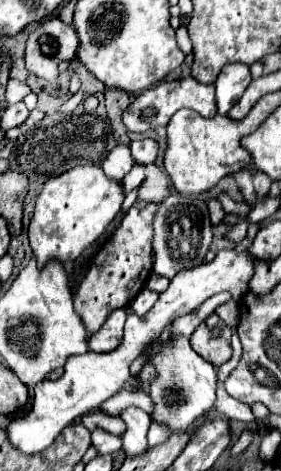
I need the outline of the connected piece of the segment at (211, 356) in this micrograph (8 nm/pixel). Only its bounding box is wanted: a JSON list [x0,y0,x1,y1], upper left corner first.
[190,313,232,367]

